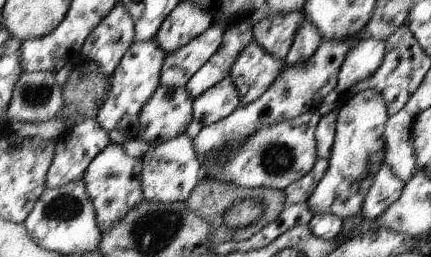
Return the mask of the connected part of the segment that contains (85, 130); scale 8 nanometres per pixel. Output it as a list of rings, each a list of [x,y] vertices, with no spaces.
[[[96,118],[84,120],[80,124],[66,130],[63,136],[58,139],[53,163],[49,167],[49,171],[47,171],[47,177],[45,177],[47,188],[65,187],[71,181],[84,181],[85,171],[89,169],[91,162],[109,144],[109,134],[99,125]]]

